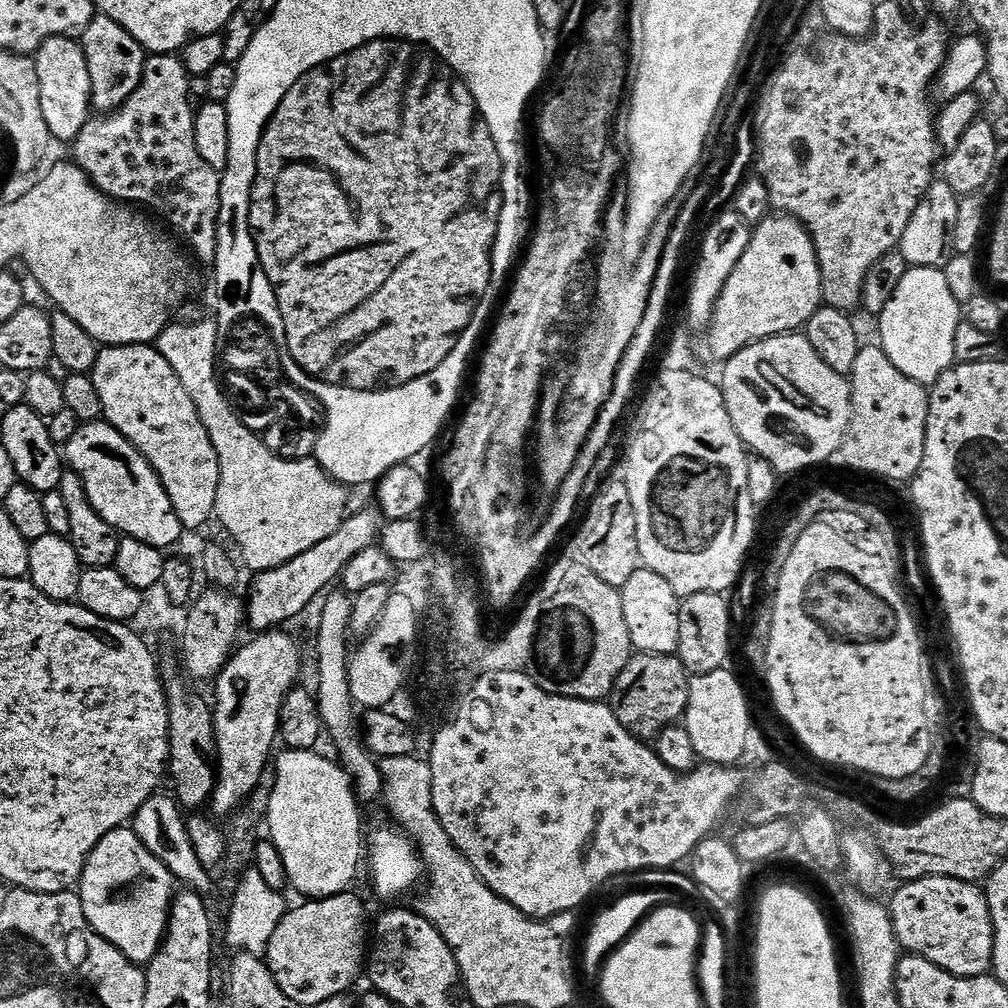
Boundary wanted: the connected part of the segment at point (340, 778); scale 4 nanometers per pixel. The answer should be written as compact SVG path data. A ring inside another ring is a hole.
M287 749L282 755L278 754L275 757L276 784L270 796L265 821L266 830L270 832L269 839L282 854L289 885L306 894L305 897L308 898L337 896L338 893L345 891L349 887L348 883L356 876L360 860L362 864L364 852L364 833L362 834L362 820L358 808L360 804L351 776L337 761L332 762L317 754L315 751Z

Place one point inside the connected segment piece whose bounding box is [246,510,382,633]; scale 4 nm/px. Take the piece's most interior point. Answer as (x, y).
(278, 595)

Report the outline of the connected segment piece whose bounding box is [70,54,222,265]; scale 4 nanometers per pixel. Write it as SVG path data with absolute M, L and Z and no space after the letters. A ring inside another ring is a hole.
M149 55L144 61L144 73L138 82L138 90L130 94L121 108L107 113L103 118L89 119L88 124L82 126L76 139L71 141L71 159L92 179L92 185L98 191L129 206L153 208L158 215L165 216L188 239L193 252L191 255L196 255L202 263L211 265L216 259L218 246L222 176L202 159L202 154L198 154L198 145L194 142L196 117L187 98L189 79L184 61L179 55Z

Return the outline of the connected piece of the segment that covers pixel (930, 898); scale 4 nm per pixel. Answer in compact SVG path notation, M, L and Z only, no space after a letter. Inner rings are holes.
M932 876L910 880L900 886L892 896L890 913L896 940L905 953L926 958L955 976L982 976L991 969L994 947L992 915L988 909L987 895L975 883L959 881L954 877Z

